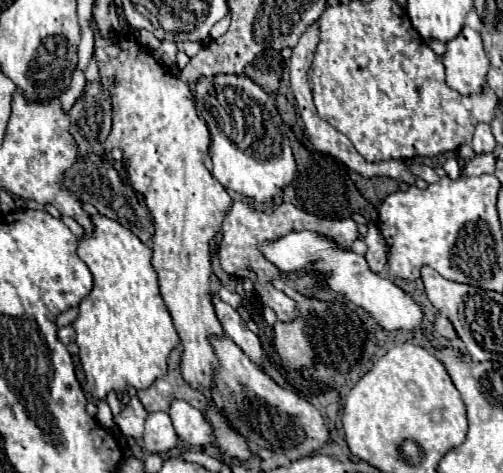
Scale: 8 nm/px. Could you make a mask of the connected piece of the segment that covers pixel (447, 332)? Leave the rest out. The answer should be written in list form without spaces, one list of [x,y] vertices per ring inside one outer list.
[[[436,315],[436,319],[434,319],[434,331],[438,335],[442,335],[444,339],[456,339],[456,331],[454,331],[452,323],[444,315]]]

